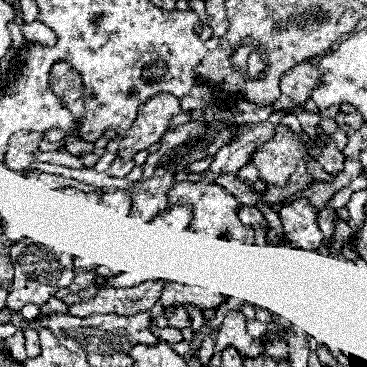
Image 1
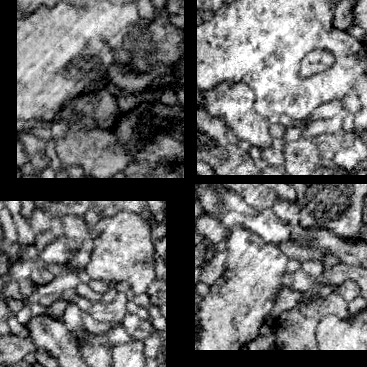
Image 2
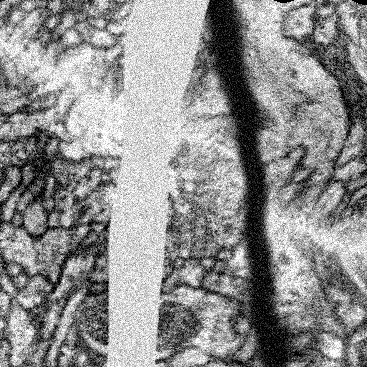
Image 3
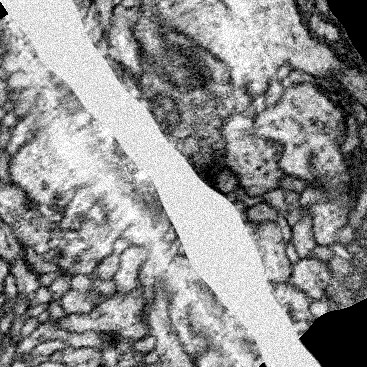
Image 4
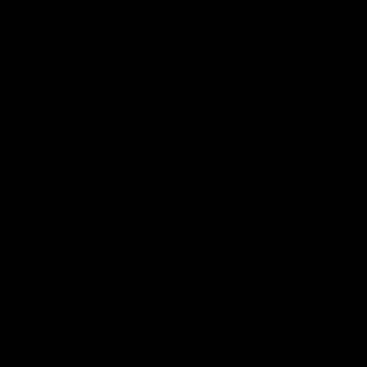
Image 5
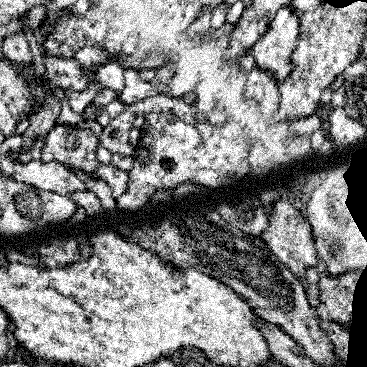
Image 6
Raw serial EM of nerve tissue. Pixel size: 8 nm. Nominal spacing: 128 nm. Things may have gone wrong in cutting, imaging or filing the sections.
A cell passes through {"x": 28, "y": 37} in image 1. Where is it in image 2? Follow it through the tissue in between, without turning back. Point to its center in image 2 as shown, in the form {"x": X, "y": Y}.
{"x": 344, "y": 18}

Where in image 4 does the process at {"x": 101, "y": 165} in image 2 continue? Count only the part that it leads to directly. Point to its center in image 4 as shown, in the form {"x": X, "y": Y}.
{"x": 123, "y": 46}

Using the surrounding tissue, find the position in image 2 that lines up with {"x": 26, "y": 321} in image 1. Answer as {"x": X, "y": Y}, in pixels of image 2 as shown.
{"x": 349, "y": 272}

